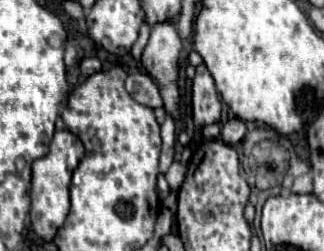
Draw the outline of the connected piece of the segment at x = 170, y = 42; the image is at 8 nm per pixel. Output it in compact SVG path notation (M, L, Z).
M162 21L152 25L152 33L148 45L142 53L142 65L146 67L148 75L156 79L164 97L164 109L178 117L178 55L182 43L176 33L172 21Z

